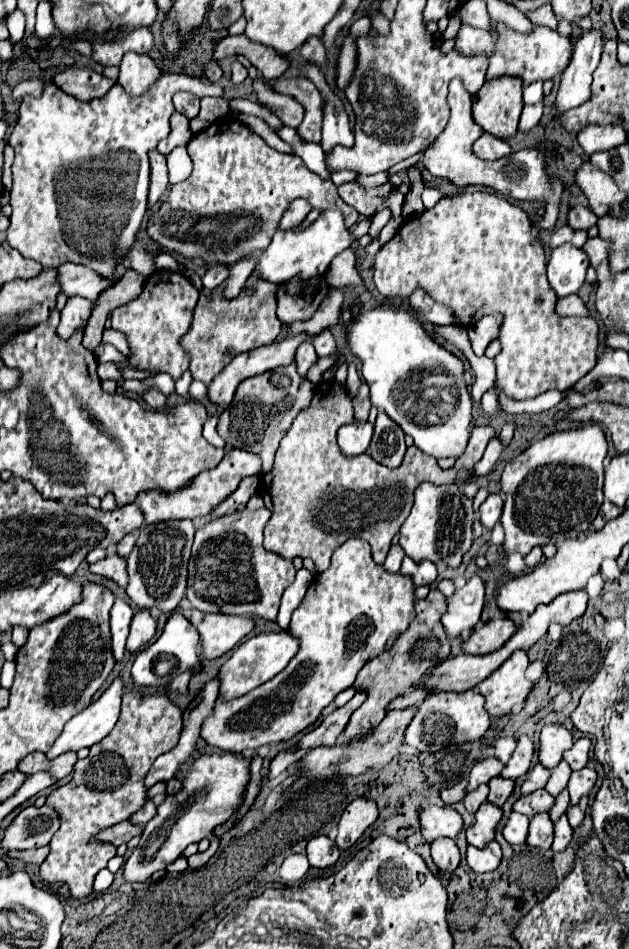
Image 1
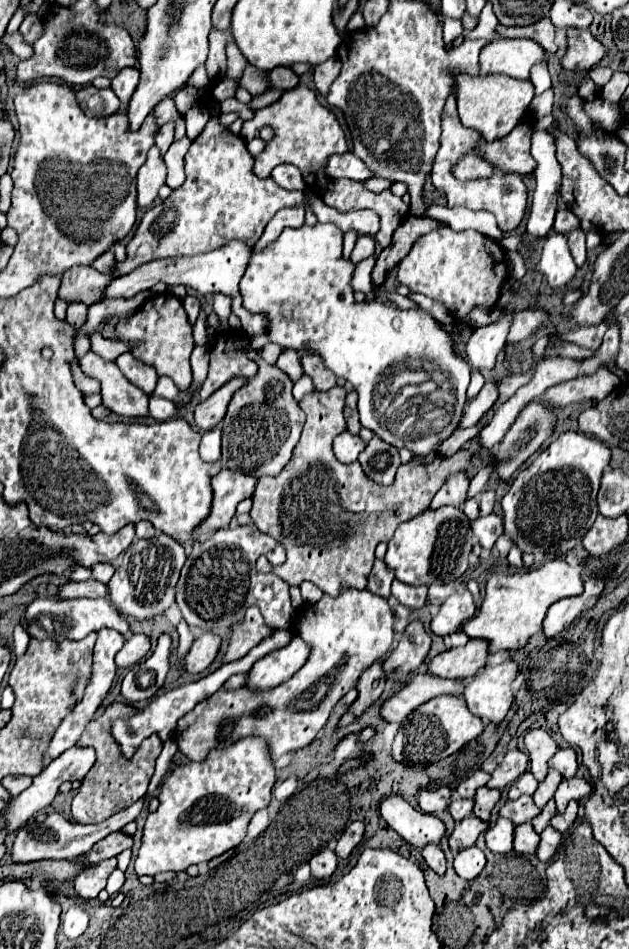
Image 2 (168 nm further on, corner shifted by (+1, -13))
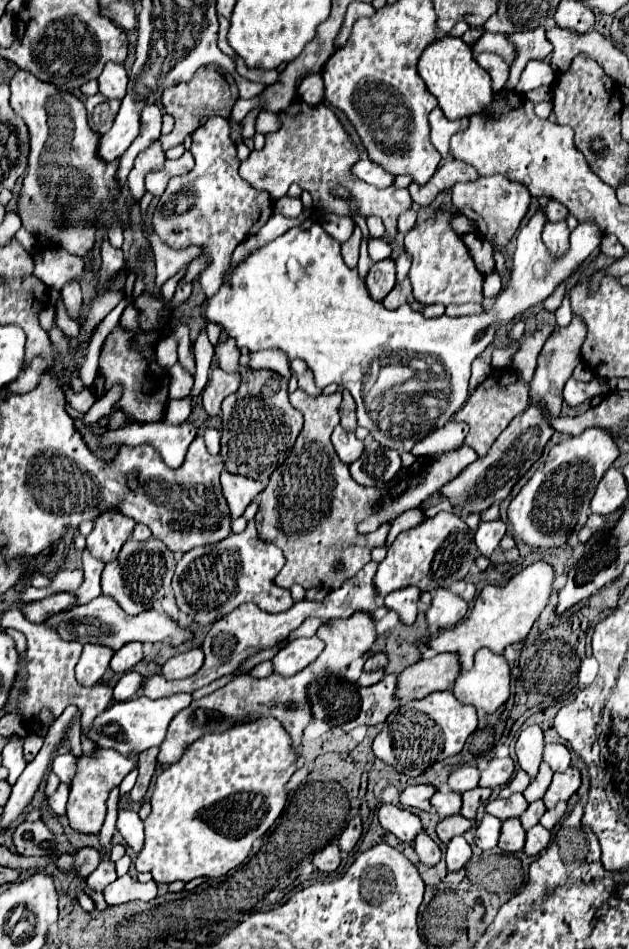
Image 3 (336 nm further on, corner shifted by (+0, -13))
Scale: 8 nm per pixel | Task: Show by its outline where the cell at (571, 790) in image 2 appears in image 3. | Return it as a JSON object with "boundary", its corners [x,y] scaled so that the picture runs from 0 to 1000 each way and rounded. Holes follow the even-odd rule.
{"boundary":[[[903,808],[897,815],[881,815],[881,821],[865,836],[862,844],[868,852],[878,852],[887,844],[903,844],[922,829],[922,812],[916,808]]]}

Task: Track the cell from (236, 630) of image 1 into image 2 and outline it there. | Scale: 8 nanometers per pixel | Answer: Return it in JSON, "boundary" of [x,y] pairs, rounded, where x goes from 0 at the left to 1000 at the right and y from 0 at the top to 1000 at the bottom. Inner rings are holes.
{"boundary":[[[335,665],[320,667],[310,673],[310,678],[307,678],[307,682],[304,682],[300,690],[297,690],[297,697],[294,697],[297,709],[320,709],[320,707],[326,707],[342,697],[345,686],[351,684],[351,675],[355,673],[348,669],[342,669],[342,667],[335,667]]]}

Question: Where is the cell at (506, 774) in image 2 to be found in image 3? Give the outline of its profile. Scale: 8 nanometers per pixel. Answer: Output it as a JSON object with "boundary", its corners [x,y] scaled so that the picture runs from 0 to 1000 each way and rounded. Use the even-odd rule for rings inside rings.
{"boundary":[[[801,798],[801,800],[782,800],[776,804],[776,808],[769,812],[763,812],[763,829],[779,829],[779,831],[792,831],[792,829],[801,829],[814,815],[817,815],[817,802],[811,798]]]}

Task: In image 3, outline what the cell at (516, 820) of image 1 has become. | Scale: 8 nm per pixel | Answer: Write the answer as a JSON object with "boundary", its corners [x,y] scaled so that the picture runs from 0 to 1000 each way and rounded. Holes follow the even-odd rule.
{"boundary":[[[769,857],[763,867],[757,869],[754,888],[763,895],[785,895],[792,890],[792,874],[795,874],[795,865],[785,859]]]}

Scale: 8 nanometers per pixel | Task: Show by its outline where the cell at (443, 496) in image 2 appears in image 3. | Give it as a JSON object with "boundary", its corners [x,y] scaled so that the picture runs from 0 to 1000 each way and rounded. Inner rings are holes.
{"boundary":[[[668,534],[655,536],[655,538],[645,538],[633,547],[626,547],[623,553],[620,553],[617,566],[614,566],[614,576],[620,576],[626,572],[626,568],[630,568],[633,562],[639,562],[639,560],[645,560],[652,555],[661,555],[668,549],[671,549],[671,536]]]}

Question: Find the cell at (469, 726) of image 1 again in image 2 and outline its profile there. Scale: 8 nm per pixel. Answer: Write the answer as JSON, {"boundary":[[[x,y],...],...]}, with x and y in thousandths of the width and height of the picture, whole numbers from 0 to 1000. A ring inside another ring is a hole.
{"boundary":[[[701,732],[657,749],[657,753],[647,760],[647,766],[641,766],[625,781],[625,800],[650,806],[685,806],[720,796],[736,785],[758,779],[765,772],[765,758],[742,747],[742,739],[736,734]]]}

